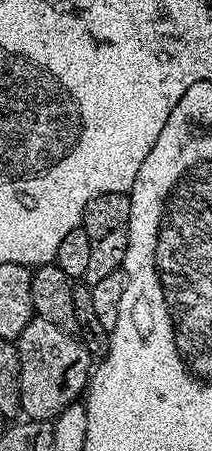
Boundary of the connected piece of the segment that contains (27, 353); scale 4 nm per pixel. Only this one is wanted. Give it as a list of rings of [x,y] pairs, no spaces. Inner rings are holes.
[[[36,316],[25,330],[21,330],[17,347],[21,362],[19,397],[21,412],[26,419],[54,421],[61,410],[76,403],[86,393],[93,371],[93,357],[78,335]]]

